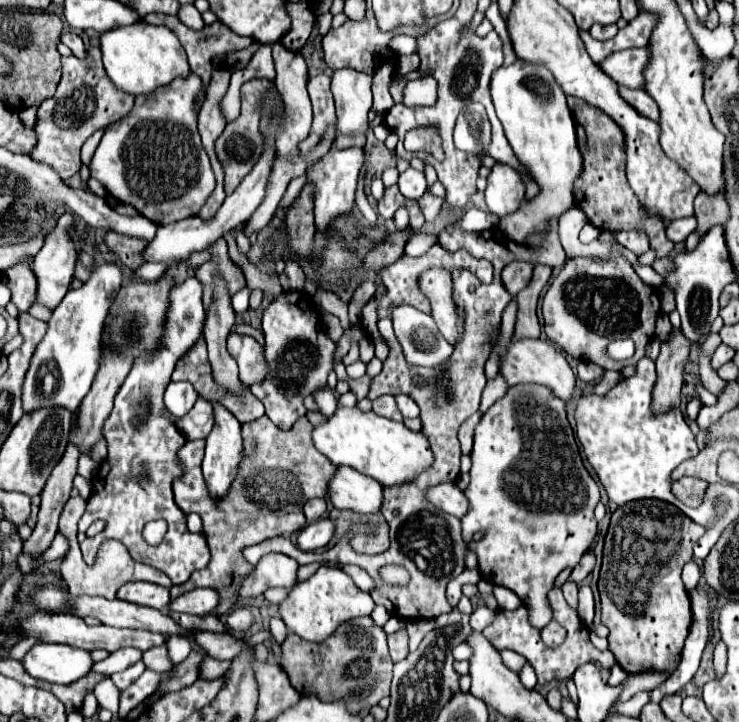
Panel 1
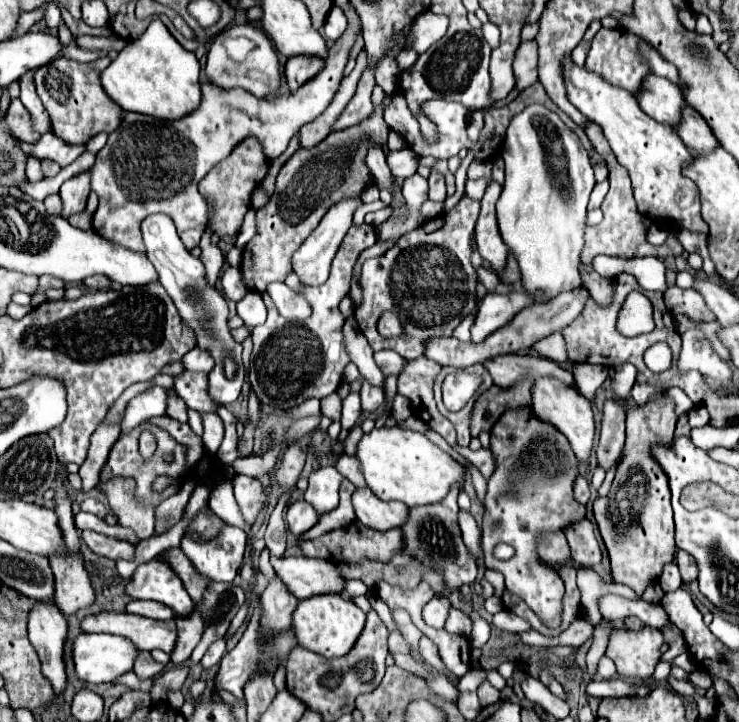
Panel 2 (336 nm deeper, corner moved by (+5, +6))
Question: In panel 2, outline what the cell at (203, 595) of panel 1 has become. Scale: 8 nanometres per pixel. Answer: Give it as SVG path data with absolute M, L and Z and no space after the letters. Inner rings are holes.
M131 600L125 610L153 620L173 620L175 616L169 606L163 606L161 602L153 602L153 600Z

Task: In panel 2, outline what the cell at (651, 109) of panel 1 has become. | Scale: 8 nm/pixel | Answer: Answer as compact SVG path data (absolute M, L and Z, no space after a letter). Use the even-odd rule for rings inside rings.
M689 106L683 108L681 120L673 128L679 134L679 138L685 142L685 146L695 150L695 152L705 154L705 150L713 150L713 146L719 144L713 138L713 132L709 130L707 122L693 108L689 108Z

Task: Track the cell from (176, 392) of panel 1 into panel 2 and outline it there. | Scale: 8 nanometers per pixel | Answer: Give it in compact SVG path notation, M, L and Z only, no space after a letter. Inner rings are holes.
M153 386L141 394L137 394L133 400L129 400L127 410L125 410L125 418L121 422L121 430L127 434L131 432L137 424L145 422L147 418L153 416L165 416L167 410L167 400L169 400L169 392L163 386Z

